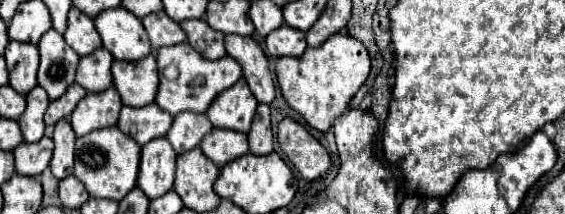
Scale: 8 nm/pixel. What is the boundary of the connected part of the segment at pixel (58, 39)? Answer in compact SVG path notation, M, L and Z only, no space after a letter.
M48 30L38 44L40 70L38 86L42 86L50 100L60 98L72 84L80 56L64 42L64 36L56 30Z

